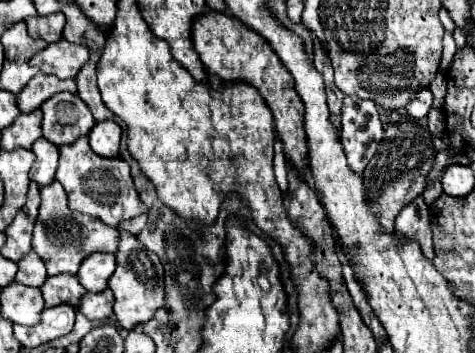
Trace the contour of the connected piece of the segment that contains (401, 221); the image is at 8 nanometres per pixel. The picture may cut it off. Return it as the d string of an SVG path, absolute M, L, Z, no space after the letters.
M417 197L401 211L395 221L397 237L407 237L421 245L423 255L433 259L433 241L431 241L431 221L429 221L429 207L425 205L423 197Z

